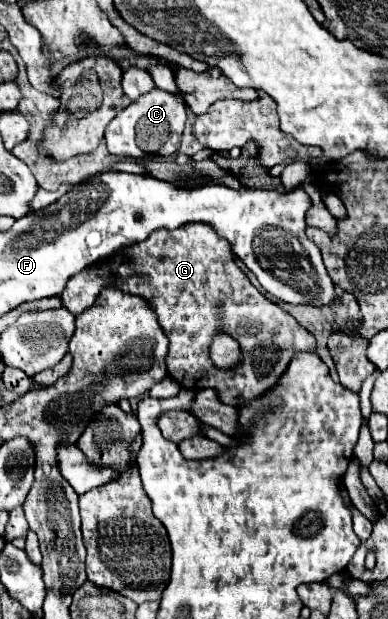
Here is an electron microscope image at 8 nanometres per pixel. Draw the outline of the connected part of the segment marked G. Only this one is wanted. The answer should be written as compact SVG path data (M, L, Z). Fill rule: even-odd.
M184 223L182 227L172 231L170 229L152 231L150 237L146 237L142 243L124 247L122 251L116 251L114 255L106 257L106 261L100 267L88 267L78 275L72 275L62 293L62 303L72 315L78 317L86 307L90 307L96 301L100 291L110 285L130 295L146 299L148 305L156 311L158 325L162 327L162 331L170 341L166 353L168 377L172 377L182 389L192 391L214 389L218 399L222 399L222 403L226 405L246 403L262 395L262 391L272 387L282 377L282 371L288 367L294 353L314 351L316 345L314 335L308 335L308 331L300 327L294 317L290 317L276 303L268 301L262 293L258 293L258 289L234 263L234 255L230 251L230 245L226 245L226 239L222 239L210 223ZM220 331L240 341L242 363L238 363L236 367L220 369L210 359L208 349L212 337L218 335Z

